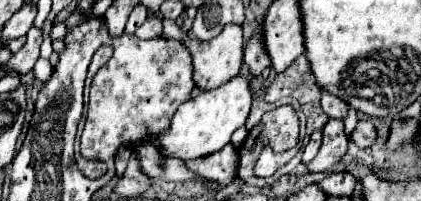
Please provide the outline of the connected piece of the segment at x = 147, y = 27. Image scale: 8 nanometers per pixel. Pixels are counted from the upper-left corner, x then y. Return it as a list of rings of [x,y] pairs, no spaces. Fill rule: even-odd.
[[[152,18],[152,20],[146,20],[138,30],[136,30],[136,36],[138,38],[158,38],[162,36],[162,22]]]

